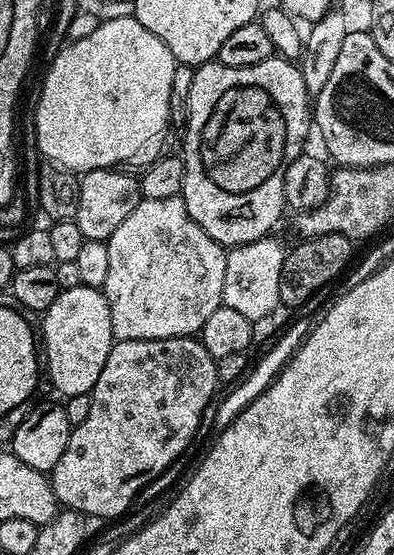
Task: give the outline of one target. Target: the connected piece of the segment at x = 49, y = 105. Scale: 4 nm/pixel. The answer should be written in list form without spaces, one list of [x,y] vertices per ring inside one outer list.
[[[134,17],[99,21],[94,32],[67,45],[51,60],[38,94],[38,111],[34,114],[38,150],[47,163],[64,170],[85,172],[121,167],[129,163],[140,144],[159,137],[161,130],[171,125],[170,97],[176,65],[172,52],[168,52],[160,36],[152,36]]]

